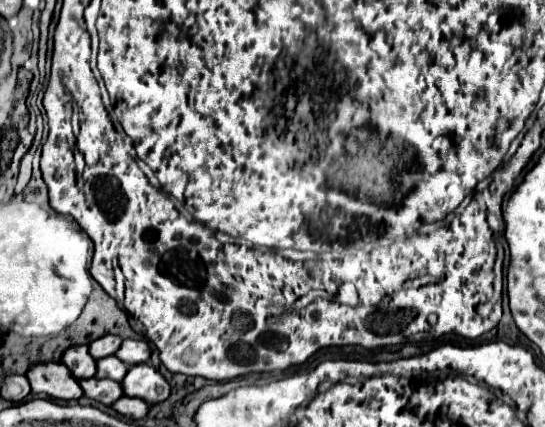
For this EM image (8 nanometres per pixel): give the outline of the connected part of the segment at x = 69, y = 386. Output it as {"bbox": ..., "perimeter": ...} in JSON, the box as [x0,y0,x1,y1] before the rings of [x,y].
{"bbox":[26,363,82,401],"perimeter":[[[48,363],[48,365],[30,365],[26,373],[30,387],[34,393],[46,393],[54,399],[70,401],[80,399],[82,389],[78,381],[68,373],[68,369],[62,363]]]}

